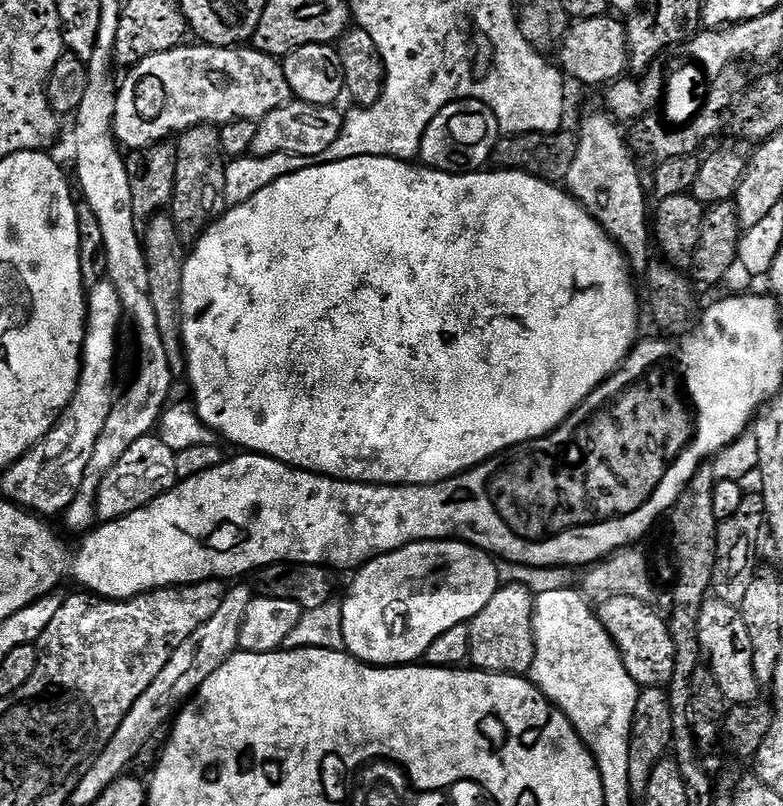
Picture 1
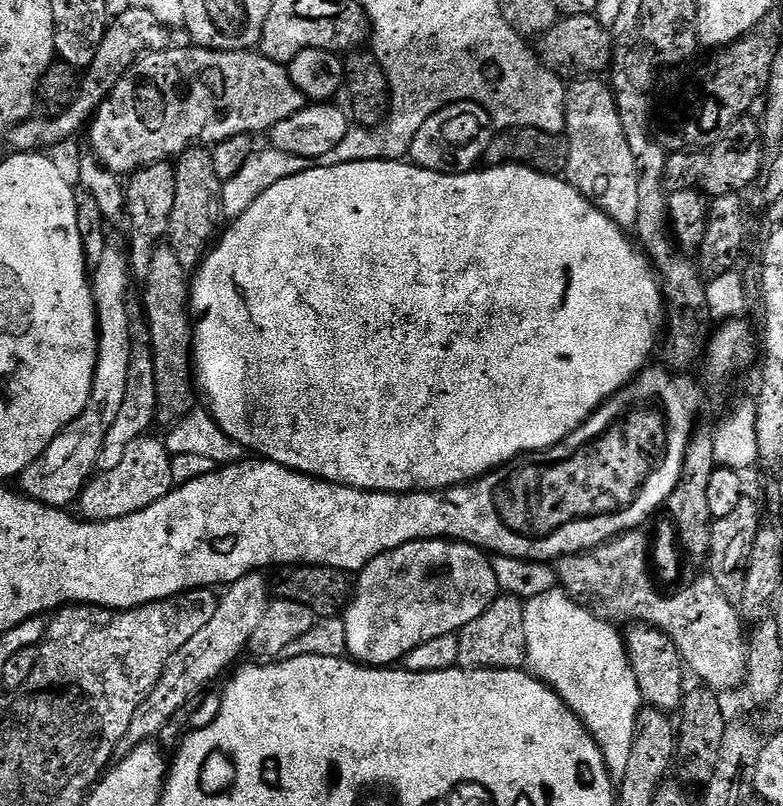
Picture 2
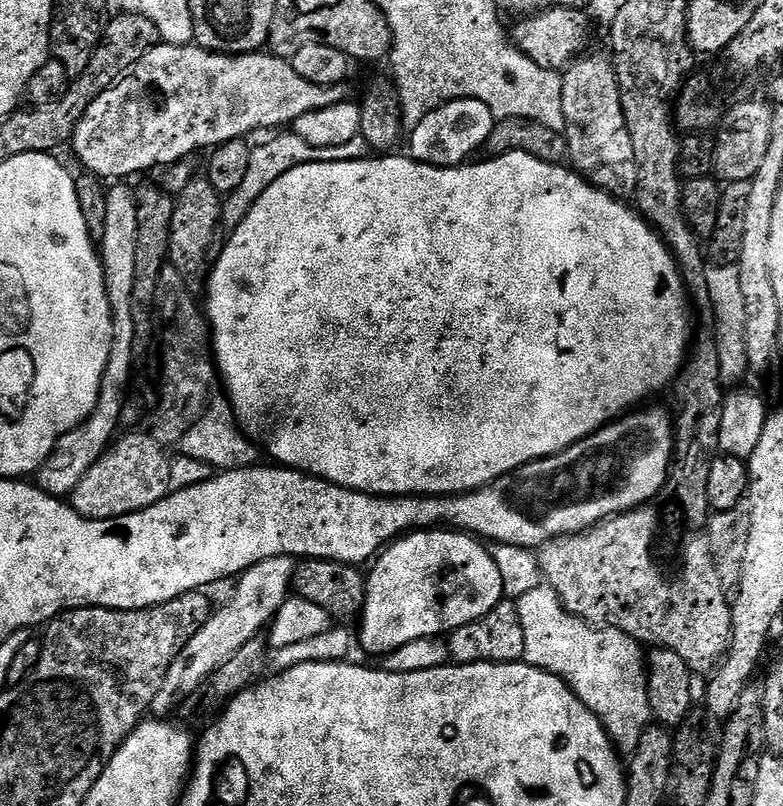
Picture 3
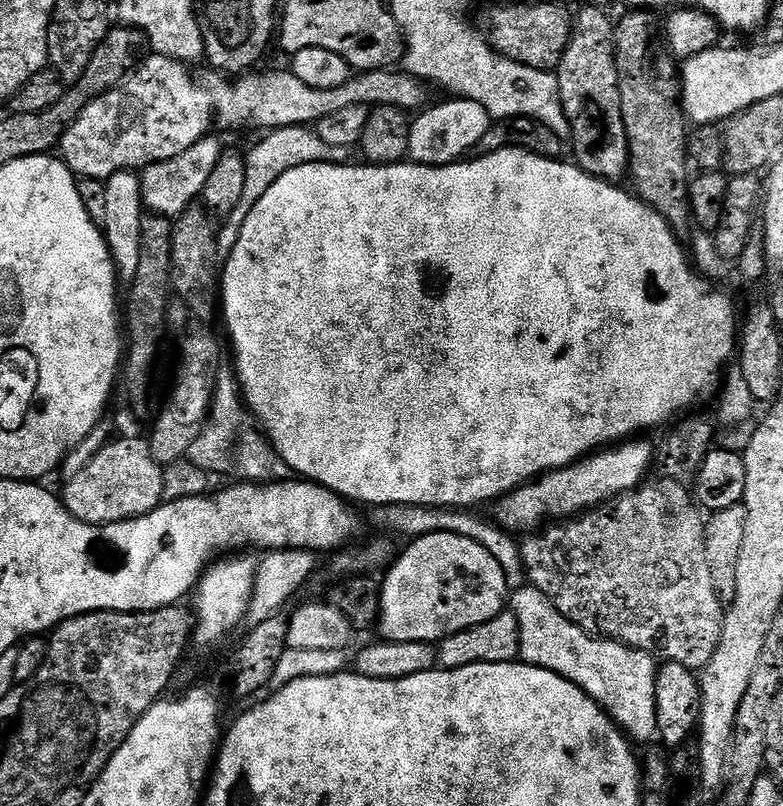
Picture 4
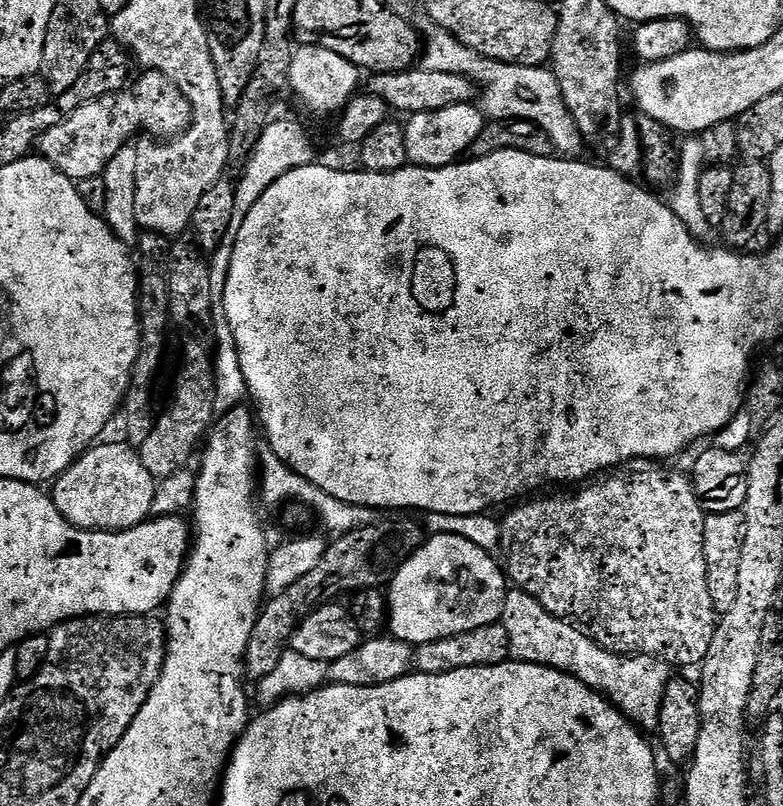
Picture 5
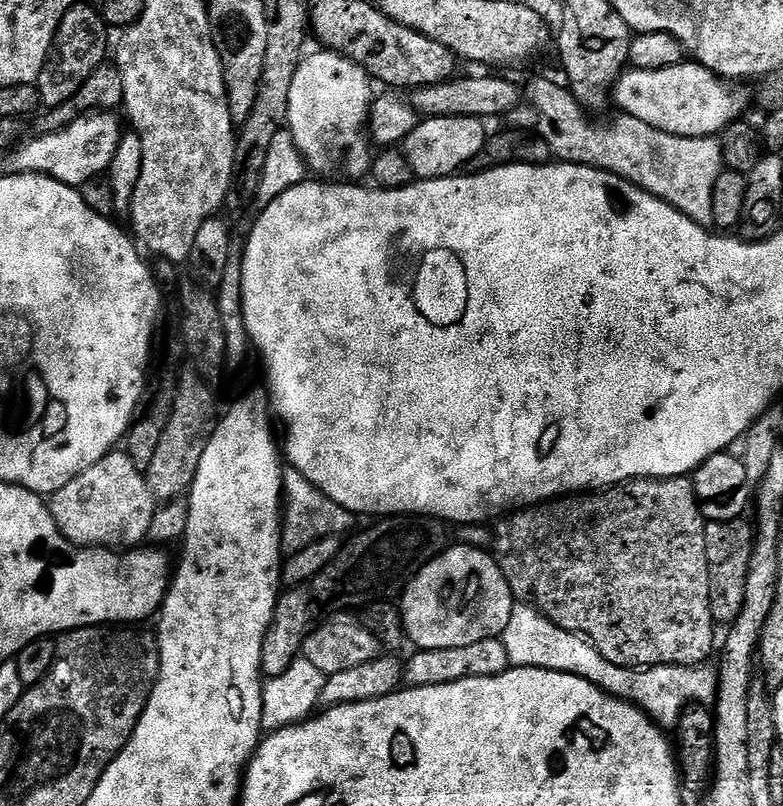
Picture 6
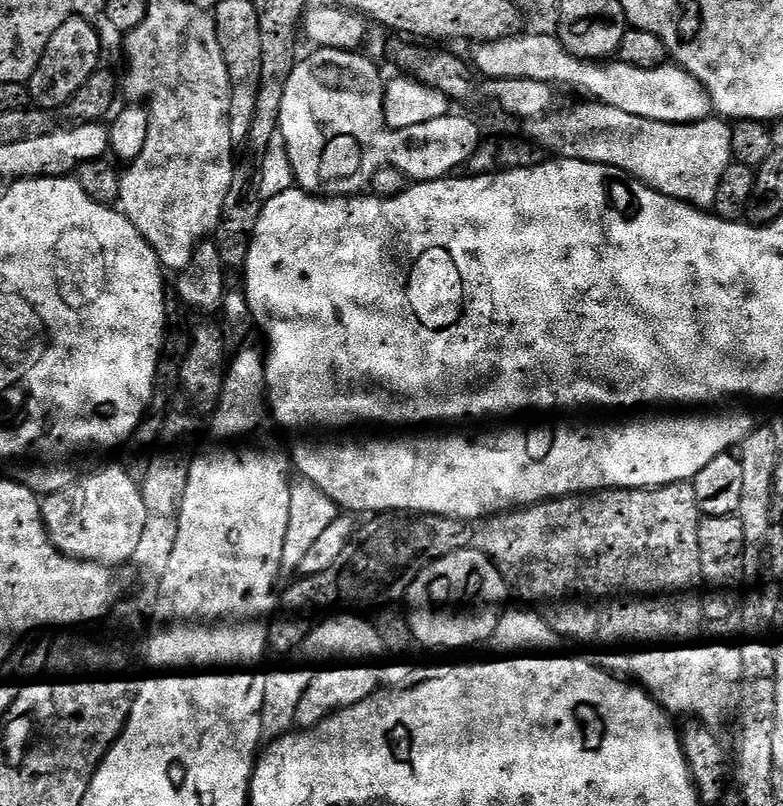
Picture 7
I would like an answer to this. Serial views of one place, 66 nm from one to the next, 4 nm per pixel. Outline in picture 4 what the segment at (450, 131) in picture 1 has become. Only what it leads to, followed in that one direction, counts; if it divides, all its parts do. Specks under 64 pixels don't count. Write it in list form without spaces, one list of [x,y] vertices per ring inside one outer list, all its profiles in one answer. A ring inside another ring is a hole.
[[[460,100],[459,103],[448,103],[452,104],[446,105],[445,108],[429,107],[411,121],[407,155],[415,163],[433,166],[457,163],[461,158],[467,157],[469,155],[467,152],[471,148],[475,149],[480,139],[488,132],[490,117],[485,108],[478,106],[478,102]]]

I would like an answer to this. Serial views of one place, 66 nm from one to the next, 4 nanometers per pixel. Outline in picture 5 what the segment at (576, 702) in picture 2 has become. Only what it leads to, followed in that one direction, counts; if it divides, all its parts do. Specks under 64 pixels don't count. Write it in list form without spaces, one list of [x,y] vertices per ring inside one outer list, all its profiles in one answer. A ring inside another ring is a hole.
[[[509,591],[502,617],[504,629],[510,634],[512,656],[526,664],[544,664],[548,668],[567,670],[584,684],[607,696],[628,719],[643,731],[659,727],[661,702],[672,679],[671,665],[656,656],[621,656],[608,653],[579,627],[559,620],[529,594]]]

